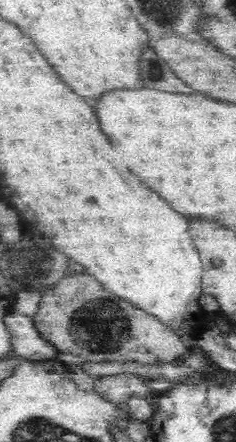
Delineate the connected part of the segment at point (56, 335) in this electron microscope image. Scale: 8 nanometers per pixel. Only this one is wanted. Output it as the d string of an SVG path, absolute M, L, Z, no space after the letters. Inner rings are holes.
M68 274L57 284L42 292L39 309L32 319L39 334L50 342L60 355L73 354L86 362L117 362L126 364L138 362L147 366L165 364L165 362L182 363L183 357L190 351L190 346L183 344L170 328L161 325L155 317L143 313L129 302L105 292L99 283L89 274Z

